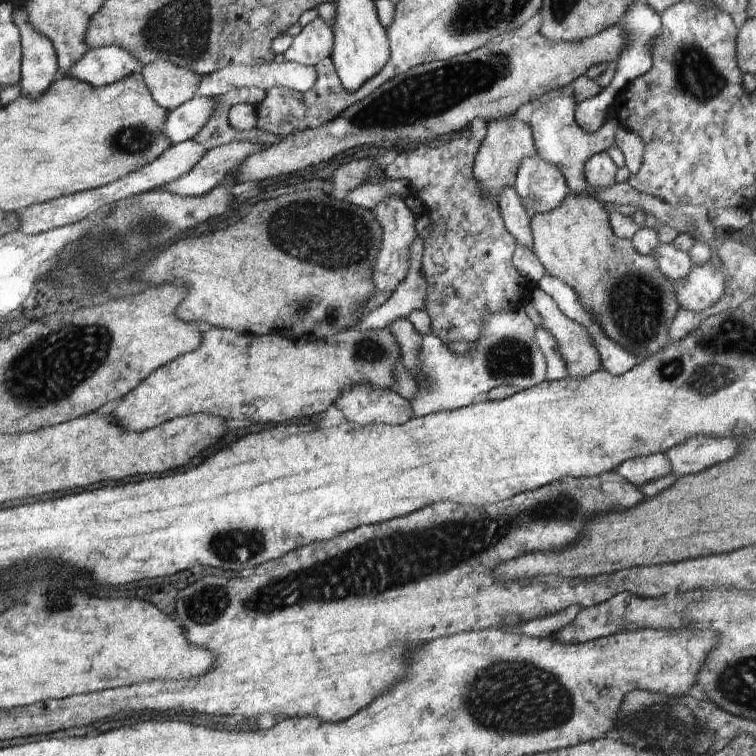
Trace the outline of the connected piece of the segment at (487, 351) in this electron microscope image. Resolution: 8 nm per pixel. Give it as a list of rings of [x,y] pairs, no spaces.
[[[527,309],[512,310],[512,312],[492,312],[484,318],[480,338],[474,340],[474,348],[470,354],[458,356],[454,354],[437,336],[428,334],[421,336],[420,356],[418,356],[418,370],[424,382],[415,382],[418,386],[416,396],[412,398],[413,416],[422,417],[440,411],[457,409],[468,406],[474,402],[474,397],[484,392],[489,392],[499,386],[514,386],[519,391],[540,384],[546,378],[547,362],[540,346],[534,340],[536,322],[528,314]]]

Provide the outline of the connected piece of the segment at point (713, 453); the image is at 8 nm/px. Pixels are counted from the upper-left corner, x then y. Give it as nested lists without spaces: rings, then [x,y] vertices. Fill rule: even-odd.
[[[694,436],[692,440],[688,438],[686,442],[676,444],[676,448],[668,450],[666,458],[676,476],[696,474],[718,462],[730,460],[736,452],[736,446],[736,438],[712,440],[712,436]]]

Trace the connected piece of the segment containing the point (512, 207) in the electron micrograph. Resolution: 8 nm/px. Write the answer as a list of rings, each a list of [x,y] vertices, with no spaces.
[[[510,186],[500,194],[500,216],[504,220],[504,228],[512,234],[517,246],[526,246],[532,249],[533,236],[531,233],[531,220],[528,218],[528,212],[516,194],[516,190]]]

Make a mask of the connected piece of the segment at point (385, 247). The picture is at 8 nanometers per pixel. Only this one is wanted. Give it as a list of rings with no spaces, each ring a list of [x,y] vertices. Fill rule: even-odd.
[[[386,198],[372,210],[372,214],[376,216],[382,228],[382,244],[372,271],[372,282],[380,292],[394,294],[394,290],[402,284],[410,268],[410,244],[416,240],[417,216],[404,204],[402,198]]]

